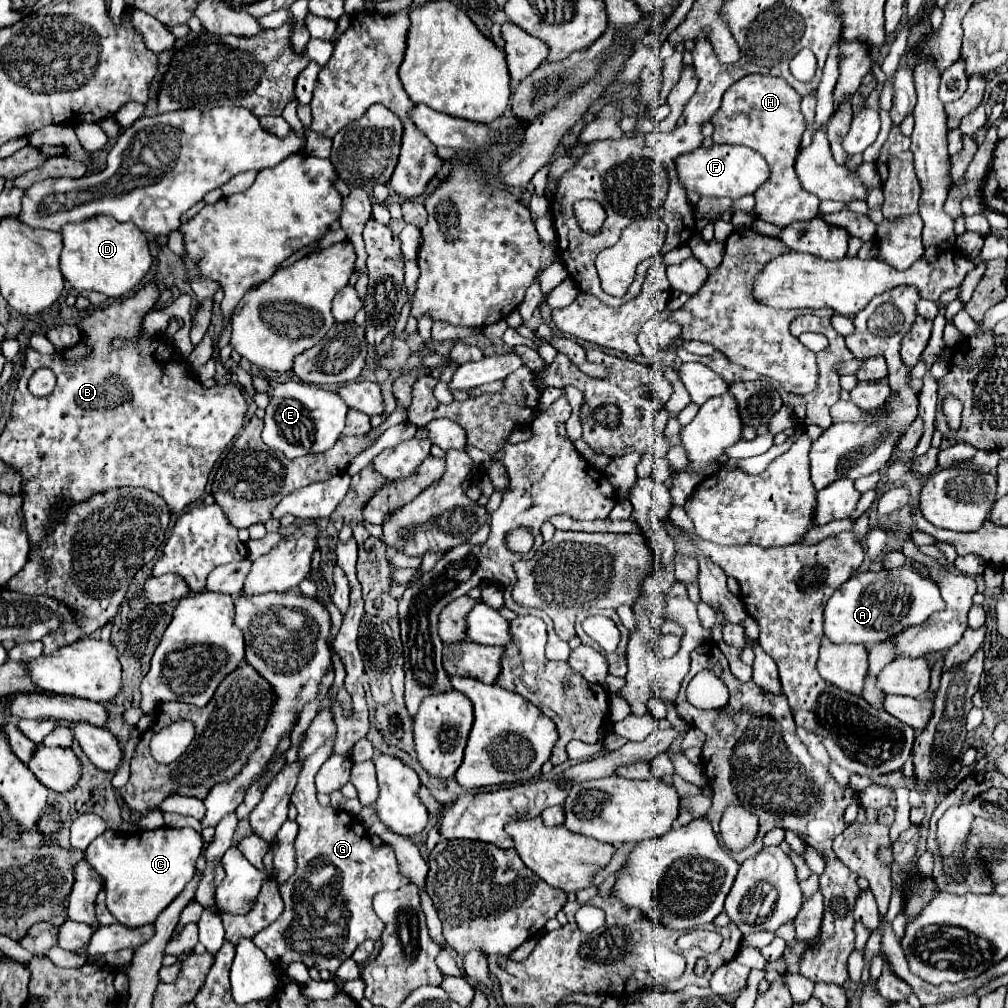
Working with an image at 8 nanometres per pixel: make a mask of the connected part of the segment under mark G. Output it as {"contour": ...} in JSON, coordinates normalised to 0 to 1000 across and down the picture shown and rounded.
{"contour":[[[321,703],[312,711],[304,725],[304,733],[296,743],[296,757],[300,763],[290,787],[290,797],[296,803],[294,814],[298,818],[298,826],[292,836],[294,864],[278,878],[278,888],[284,898],[280,908],[256,926],[256,939],[274,955],[278,973],[286,973],[282,961],[290,953],[325,961],[325,957],[339,957],[347,951],[359,934],[377,932],[381,916],[369,902],[369,890],[375,884],[397,882],[407,876],[395,866],[391,842],[383,836],[371,842],[355,811],[331,801],[317,801],[312,783],[312,769],[329,749],[331,727],[333,723],[327,703]]]}

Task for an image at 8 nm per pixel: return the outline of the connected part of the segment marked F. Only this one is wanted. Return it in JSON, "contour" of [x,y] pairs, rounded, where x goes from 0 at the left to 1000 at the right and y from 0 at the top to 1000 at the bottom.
{"contour":[[[694,144],[692,148],[675,154],[671,160],[671,170],[675,184],[685,191],[692,191],[694,195],[724,195],[726,199],[748,191],[762,176],[764,176],[764,166],[760,158],[736,144],[706,144],[698,146]]]}

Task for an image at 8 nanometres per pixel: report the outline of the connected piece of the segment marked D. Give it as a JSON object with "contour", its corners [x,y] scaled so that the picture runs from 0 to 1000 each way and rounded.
{"contour":[[[95,213],[81,221],[67,221],[62,233],[63,247],[60,267],[63,277],[79,291],[97,289],[109,297],[119,297],[145,275],[153,261],[143,231],[133,221],[119,221],[107,213]]]}

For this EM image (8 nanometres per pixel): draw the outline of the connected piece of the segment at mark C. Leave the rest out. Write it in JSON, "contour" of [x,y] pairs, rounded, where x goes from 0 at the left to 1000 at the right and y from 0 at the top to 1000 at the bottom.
{"contour":[[[159,820],[153,824],[137,824],[121,828],[115,824],[103,824],[85,842],[85,852],[93,864],[103,872],[107,904],[117,916],[127,920],[141,920],[153,916],[155,910],[181,886],[194,866],[194,854],[202,844],[200,826],[181,820]]]}

